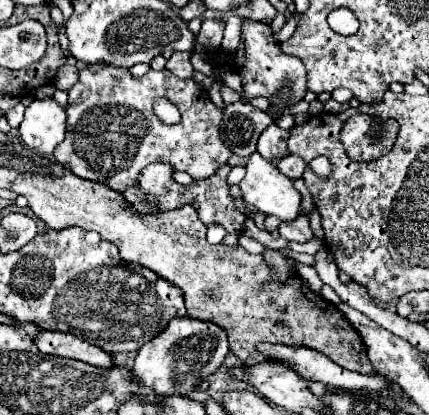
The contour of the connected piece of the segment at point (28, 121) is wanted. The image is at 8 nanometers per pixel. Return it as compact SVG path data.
M52 97L34 99L26 107L26 115L18 131L22 143L40 155L48 155L64 139L66 111Z

